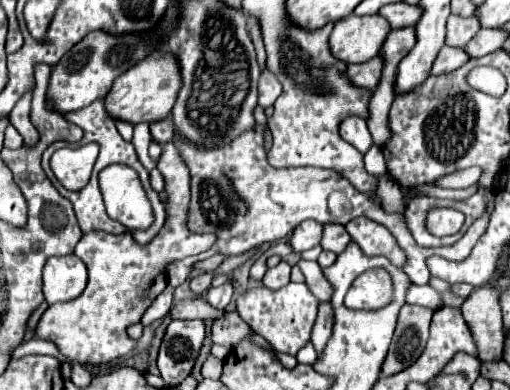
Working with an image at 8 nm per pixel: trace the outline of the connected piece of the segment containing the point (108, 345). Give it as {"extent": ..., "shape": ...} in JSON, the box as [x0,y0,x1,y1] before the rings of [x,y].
{"extent":[36,143,214,365],"shape":[[[166,143],[156,169],[164,177],[166,193],[166,201],[162,201],[166,221],[158,235],[150,243],[138,245],[131,234],[113,235],[102,231],[83,234],[74,253],[88,267],[88,285],[84,293],[72,301],[48,307],[36,327],[36,337],[54,341],[62,355],[70,359],[100,365],[128,355],[136,343],[128,337],[126,329],[134,323],[140,323],[144,311],[164,291],[168,265],[184,257],[198,255],[210,249],[214,243],[214,235],[198,235],[188,229],[190,175],[174,143]]]}

